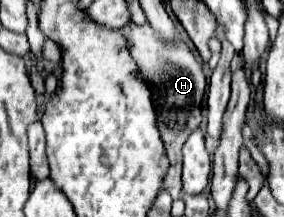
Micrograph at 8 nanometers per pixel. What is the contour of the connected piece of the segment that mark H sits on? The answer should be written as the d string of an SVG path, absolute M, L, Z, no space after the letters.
M150 24L132 26L126 40L128 40L130 54L138 66L138 74L142 76L146 84L150 84L152 102L156 104L156 120L158 120L156 124L158 124L158 132L160 132L160 138L164 142L164 148L170 160L168 174L164 176L164 188L174 200L178 200L182 192L182 180L180 180L182 144L192 134L192 130L200 126L200 120L202 120L198 102L202 102L204 92L206 92L204 64L194 58L194 54L182 40L164 42L162 38L158 38Z

